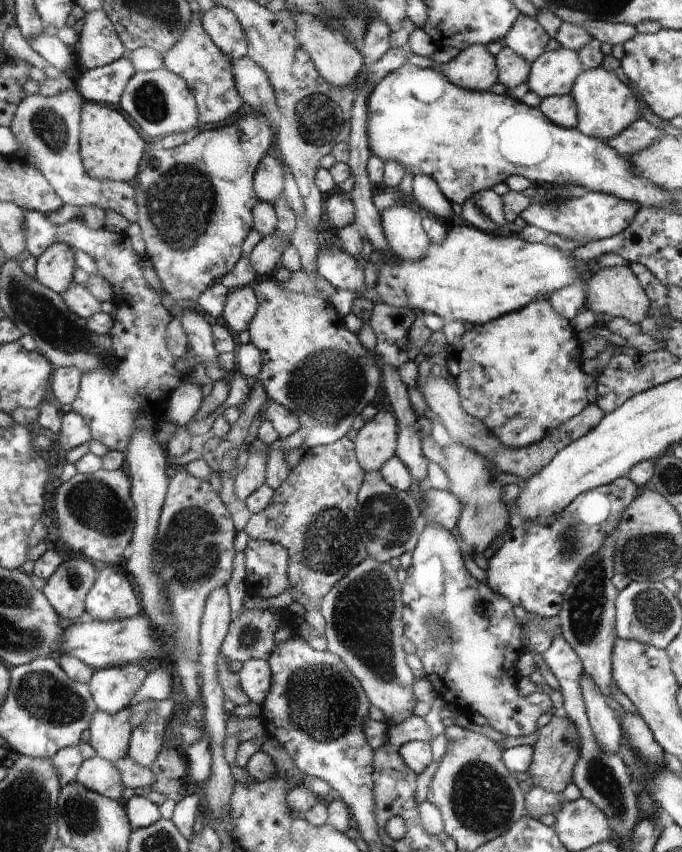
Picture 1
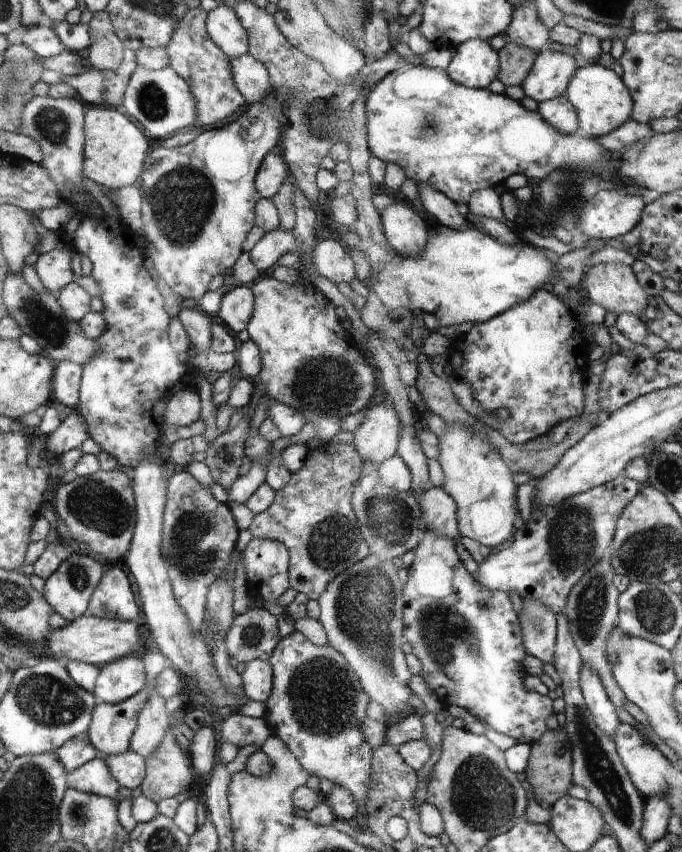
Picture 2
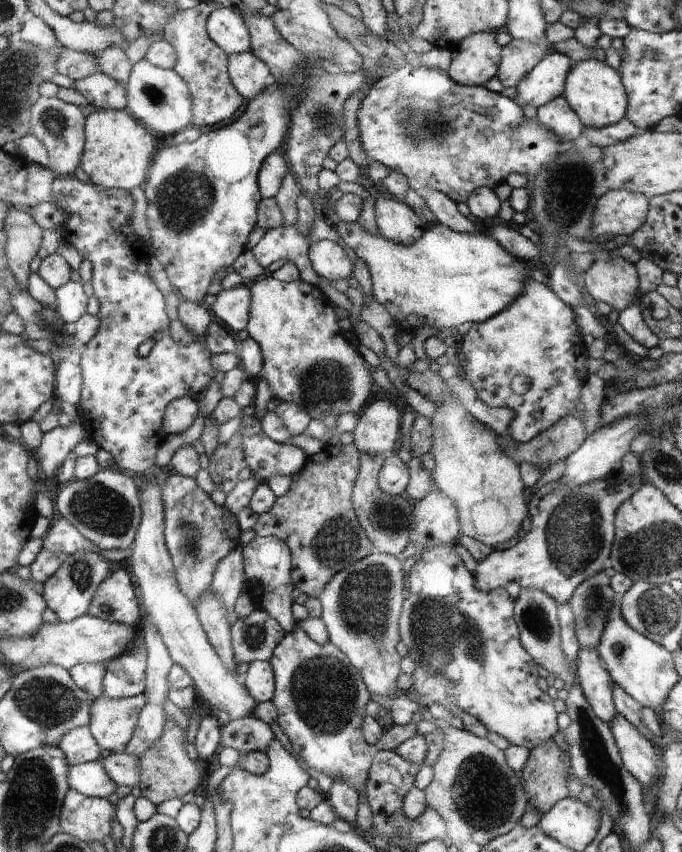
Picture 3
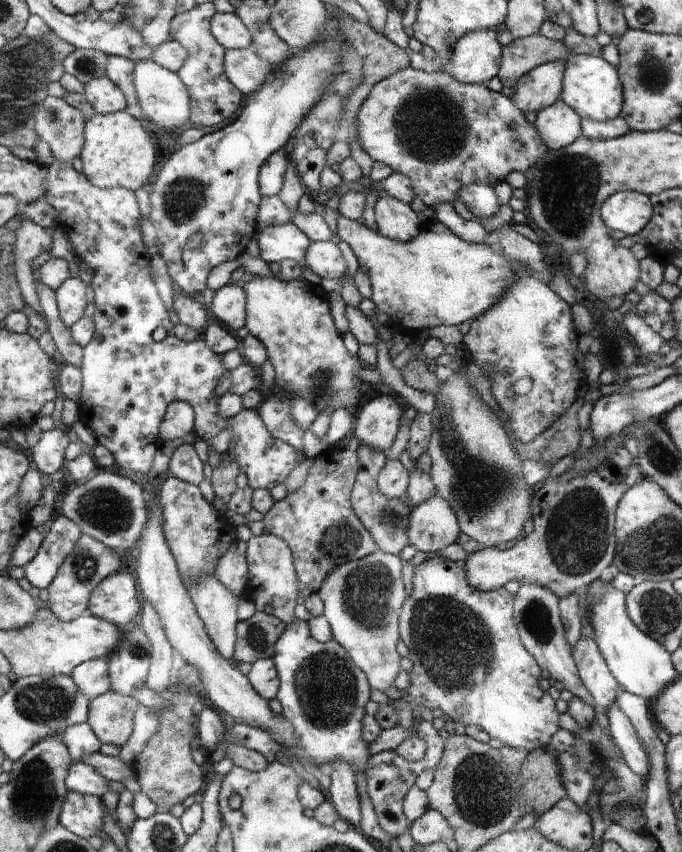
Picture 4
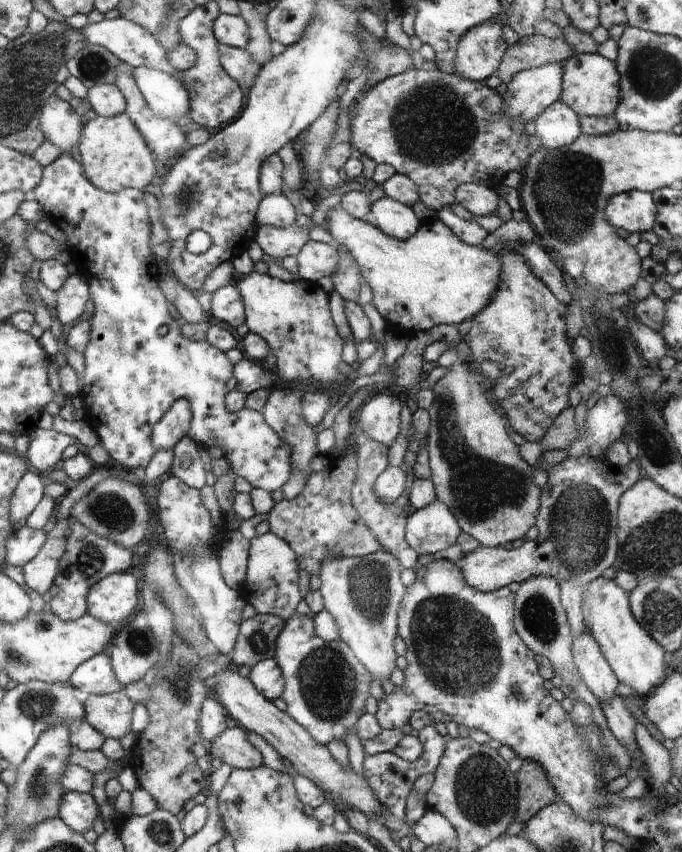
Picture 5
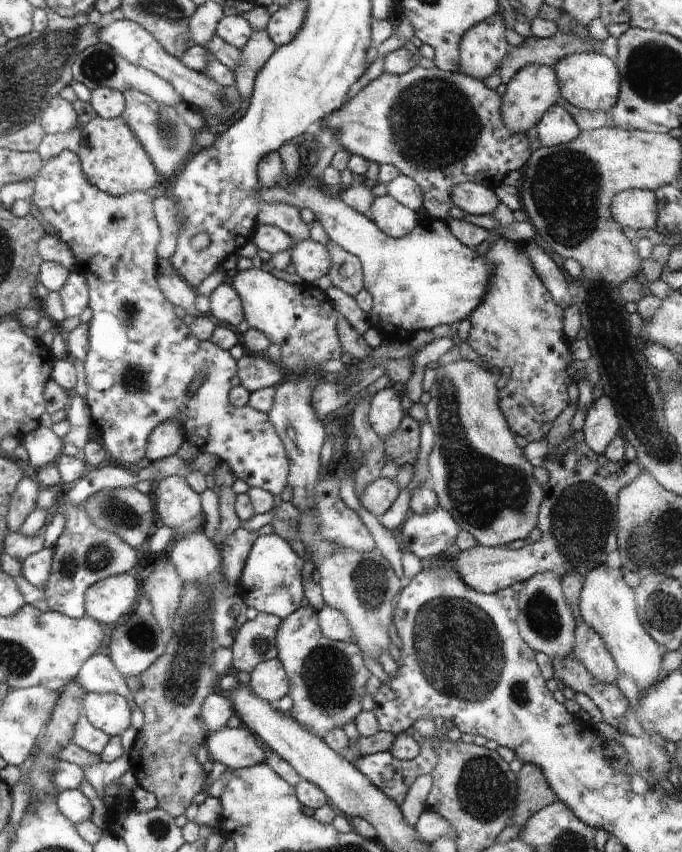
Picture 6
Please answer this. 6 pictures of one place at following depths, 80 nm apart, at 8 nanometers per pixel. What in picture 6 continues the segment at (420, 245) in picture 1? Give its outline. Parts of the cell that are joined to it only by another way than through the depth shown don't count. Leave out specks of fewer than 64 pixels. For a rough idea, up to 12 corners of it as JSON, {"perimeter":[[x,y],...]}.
{"perimeter":[[388,194],[373,200],[369,217],[389,237],[406,236],[416,212]]}

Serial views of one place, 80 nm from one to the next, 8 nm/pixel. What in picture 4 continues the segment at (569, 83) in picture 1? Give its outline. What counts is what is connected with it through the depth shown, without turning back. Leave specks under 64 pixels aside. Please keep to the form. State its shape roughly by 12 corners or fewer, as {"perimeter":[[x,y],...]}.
{"perimeter":[[566,61],[524,75],[510,100],[537,113],[562,98]]}

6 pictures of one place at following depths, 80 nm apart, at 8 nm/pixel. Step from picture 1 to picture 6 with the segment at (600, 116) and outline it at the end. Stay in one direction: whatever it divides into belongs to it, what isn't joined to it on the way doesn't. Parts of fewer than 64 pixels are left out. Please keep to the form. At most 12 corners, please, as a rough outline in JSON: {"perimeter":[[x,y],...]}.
{"perimeter":[[591,50],[552,68],[563,100],[607,113],[620,77],[612,58]]}

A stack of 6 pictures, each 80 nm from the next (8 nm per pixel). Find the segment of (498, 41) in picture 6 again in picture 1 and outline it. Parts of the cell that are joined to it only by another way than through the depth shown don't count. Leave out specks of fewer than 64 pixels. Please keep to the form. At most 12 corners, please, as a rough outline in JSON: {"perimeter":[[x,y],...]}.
{"perimeter":[[480,44],[441,65],[406,52],[408,63],[434,68],[452,84],[486,92],[499,80],[494,56]]}

